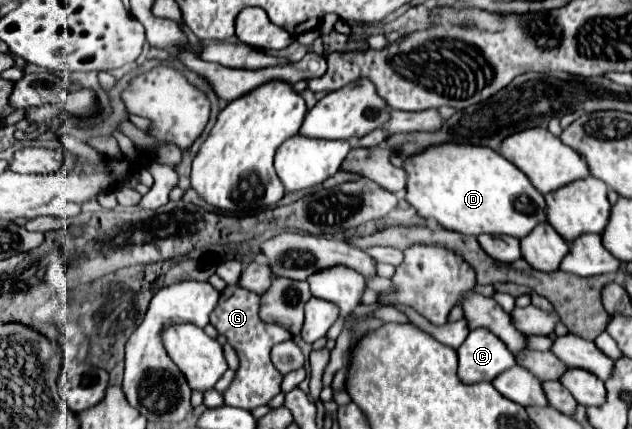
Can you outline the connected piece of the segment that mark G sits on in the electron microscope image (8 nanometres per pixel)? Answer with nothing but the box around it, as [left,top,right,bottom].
[211,286,291,412]

